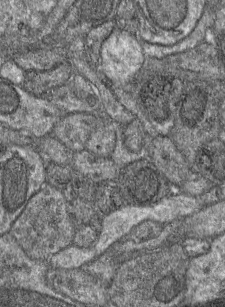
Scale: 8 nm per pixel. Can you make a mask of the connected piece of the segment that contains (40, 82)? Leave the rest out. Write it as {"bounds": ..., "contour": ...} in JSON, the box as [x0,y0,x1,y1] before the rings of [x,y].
{"bounds":[23,60,74,97],"contour":[[[68,60],[51,70],[27,71],[23,88],[37,97],[44,97],[51,89],[67,83],[74,73],[74,68]]]}

